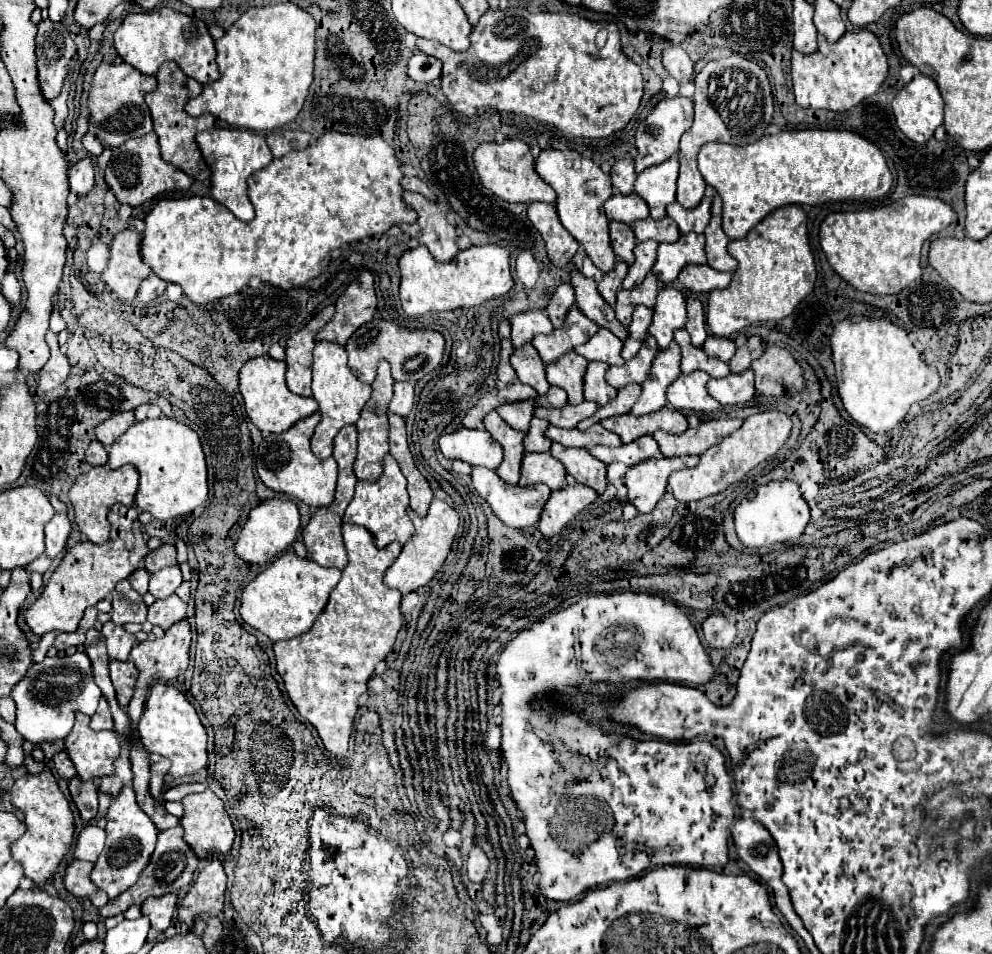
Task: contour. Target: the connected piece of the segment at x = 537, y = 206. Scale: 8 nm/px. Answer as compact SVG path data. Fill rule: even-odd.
M531 203L527 207L527 217L533 223L533 227L541 233L549 261L555 267L565 267L575 251L579 249L579 243L575 237L561 225L555 205L553 203Z

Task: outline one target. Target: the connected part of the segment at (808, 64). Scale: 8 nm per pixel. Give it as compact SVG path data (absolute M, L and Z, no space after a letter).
M861 29L857 33L847 31L835 43L829 43L827 39L823 39L823 35L819 35L817 41L819 47L815 53L803 55L799 51L793 51L791 79L793 79L795 103L799 107L847 111L855 107L859 101L877 93L877 89L887 77L889 67L881 43L871 31L867 29Z

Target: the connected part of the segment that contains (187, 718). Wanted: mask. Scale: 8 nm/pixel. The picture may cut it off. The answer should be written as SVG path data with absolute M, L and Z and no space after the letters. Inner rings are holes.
M157 683L151 687L145 703L145 713L137 727L137 735L149 753L163 755L171 761L169 777L173 779L183 775L193 775L207 765L207 749L205 749L207 731L201 725L195 707L187 701L187 697L179 689L171 685Z

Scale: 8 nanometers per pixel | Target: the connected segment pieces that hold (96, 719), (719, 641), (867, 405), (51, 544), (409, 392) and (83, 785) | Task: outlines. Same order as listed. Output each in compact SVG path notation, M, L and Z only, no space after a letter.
M105 699L99 701L99 707L97 707L97 713L91 717L91 723L89 727L93 731L101 731L101 729L113 729L113 717L111 717L111 711L109 711L109 705Z
M709 615L703 621L703 635L705 635L705 641L709 647L727 649L735 641L737 629L723 615Z
M843 319L833 327L829 345L843 407L855 423L873 433L895 429L913 403L927 399L939 387L937 371L921 361L921 355L909 341L905 329L887 319Z
M55 513L53 519L45 525L45 553L55 559L65 551L65 541L71 533L71 523L65 513Z
M405 381L405 383L395 383L393 387L393 399L389 403L389 411L391 413L397 413L401 417L407 417L413 403L415 403L415 393L413 393L413 383L411 381Z
M73 777L69 781L69 793L71 793L73 803L79 809L81 819L85 823L95 819L95 815L97 815L97 787L93 785L93 781L83 781L79 777Z

